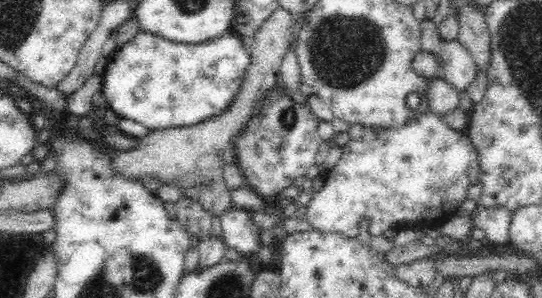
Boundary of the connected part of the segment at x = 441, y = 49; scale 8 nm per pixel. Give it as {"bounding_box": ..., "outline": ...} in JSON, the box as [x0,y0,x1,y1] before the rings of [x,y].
{"bounding_box":[420,18,478,92],"outline":[[[427,18],[420,21],[420,30],[420,49],[435,56],[444,71],[444,79],[460,92],[471,85],[475,81],[478,67],[469,50],[458,39],[444,40],[436,24]]]}

